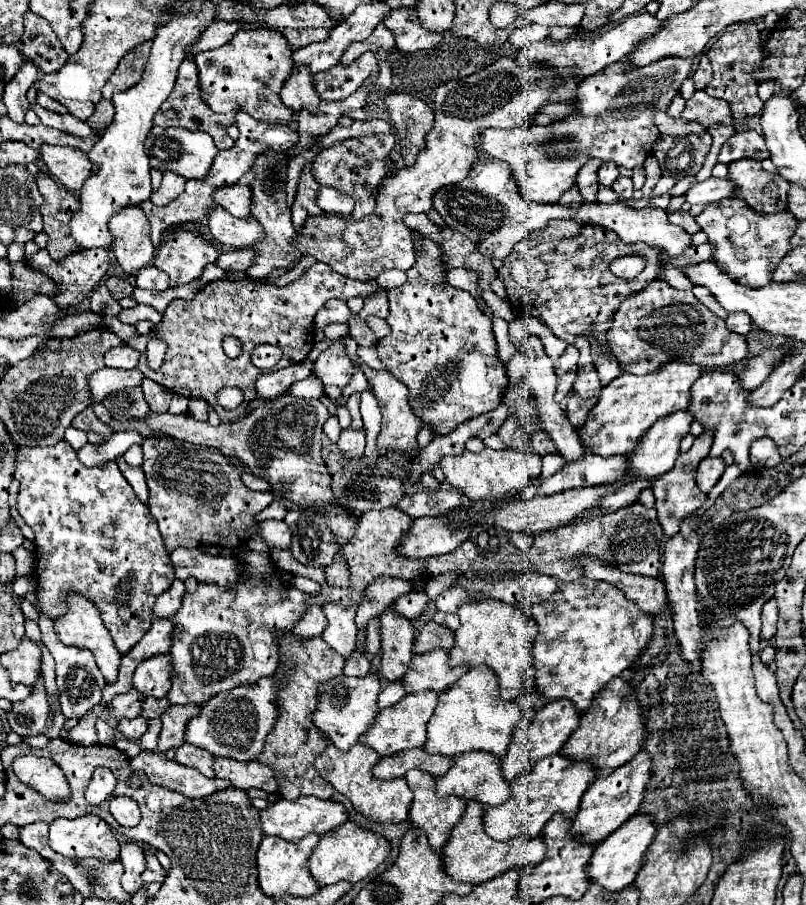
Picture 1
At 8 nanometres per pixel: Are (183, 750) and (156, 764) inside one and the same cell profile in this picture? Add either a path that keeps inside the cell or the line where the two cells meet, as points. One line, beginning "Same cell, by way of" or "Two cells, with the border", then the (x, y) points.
Two cells, with the border (175, 760), (175, 762), (191, 767), (206, 777), (214, 778), (215, 776)

